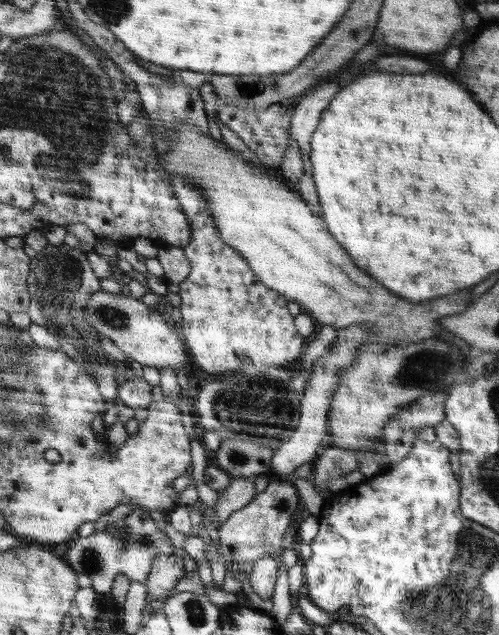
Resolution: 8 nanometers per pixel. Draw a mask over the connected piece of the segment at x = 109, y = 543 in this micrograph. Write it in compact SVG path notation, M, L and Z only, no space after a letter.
M135 508L123 520L124 532L109 534L96 531L87 538L78 537L67 544L67 563L77 574L87 574L93 580L93 588L100 598L110 598L112 583L117 575L127 575L130 581L144 582L157 555L173 555L172 543L160 530L145 509Z

